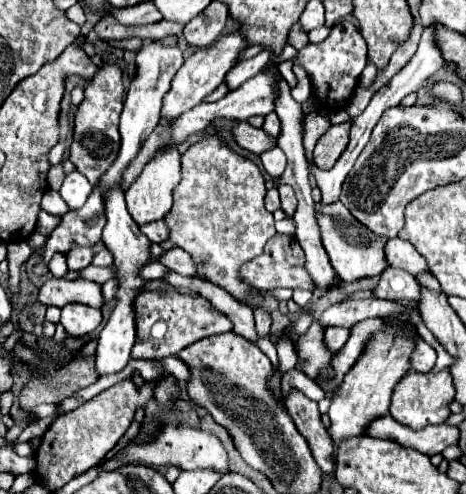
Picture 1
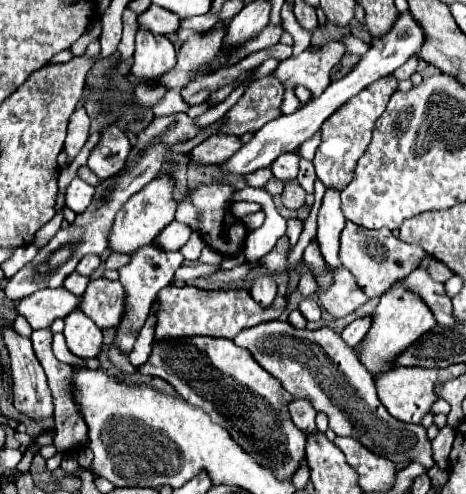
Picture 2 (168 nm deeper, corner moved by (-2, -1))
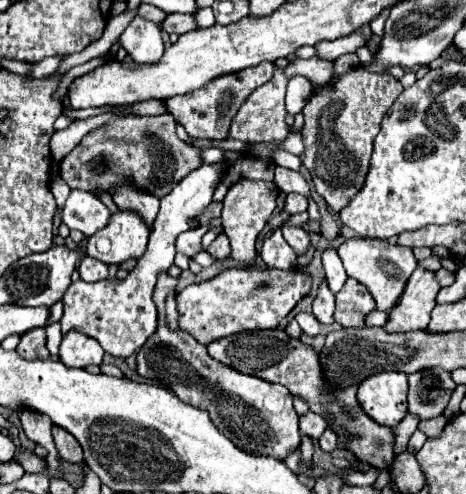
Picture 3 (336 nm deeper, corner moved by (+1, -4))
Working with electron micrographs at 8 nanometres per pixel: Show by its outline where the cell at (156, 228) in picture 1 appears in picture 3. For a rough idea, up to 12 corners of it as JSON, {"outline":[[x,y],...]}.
{"outline":[[215,218],[198,230],[176,238],[176,252],[194,256],[202,250],[200,240],[209,230],[222,227]]}

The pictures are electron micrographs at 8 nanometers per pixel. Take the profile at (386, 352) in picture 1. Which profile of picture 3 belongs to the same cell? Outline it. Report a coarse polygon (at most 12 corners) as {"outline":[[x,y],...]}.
{"outline":[[412,272],[390,308],[386,332],[424,330],[440,284],[434,272]]}

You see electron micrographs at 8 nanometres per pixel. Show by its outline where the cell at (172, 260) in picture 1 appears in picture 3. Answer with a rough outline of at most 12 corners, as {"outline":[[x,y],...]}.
{"outline":[[348,278],[336,294],[334,320],[364,326],[376,306],[370,292]]}

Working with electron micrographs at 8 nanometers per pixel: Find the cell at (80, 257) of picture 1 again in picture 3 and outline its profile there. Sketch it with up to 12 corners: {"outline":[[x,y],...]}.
{"outline":[[84,256],[78,274],[84,282],[104,280],[108,266]]}

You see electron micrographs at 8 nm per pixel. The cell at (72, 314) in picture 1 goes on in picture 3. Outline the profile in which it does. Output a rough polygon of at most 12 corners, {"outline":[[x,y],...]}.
{"outline":[[78,330],[62,338],[60,360],[70,368],[100,364],[104,350]]}

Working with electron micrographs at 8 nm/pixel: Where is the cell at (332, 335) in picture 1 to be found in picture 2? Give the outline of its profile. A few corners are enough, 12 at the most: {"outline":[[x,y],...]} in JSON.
{"outline":[[371,315],[355,319],[341,337],[355,347],[371,327]]}

